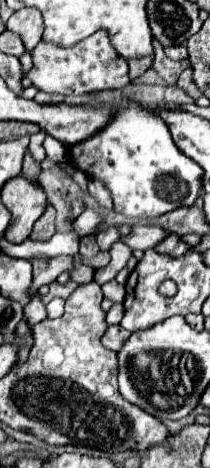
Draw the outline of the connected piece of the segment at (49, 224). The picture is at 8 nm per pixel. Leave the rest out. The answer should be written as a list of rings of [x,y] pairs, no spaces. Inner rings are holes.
[[[48,203],[44,215],[36,221],[34,231],[32,231],[30,237],[32,237],[32,239],[38,239],[38,241],[46,241],[46,239],[50,239],[54,233],[56,233],[56,209]]]

